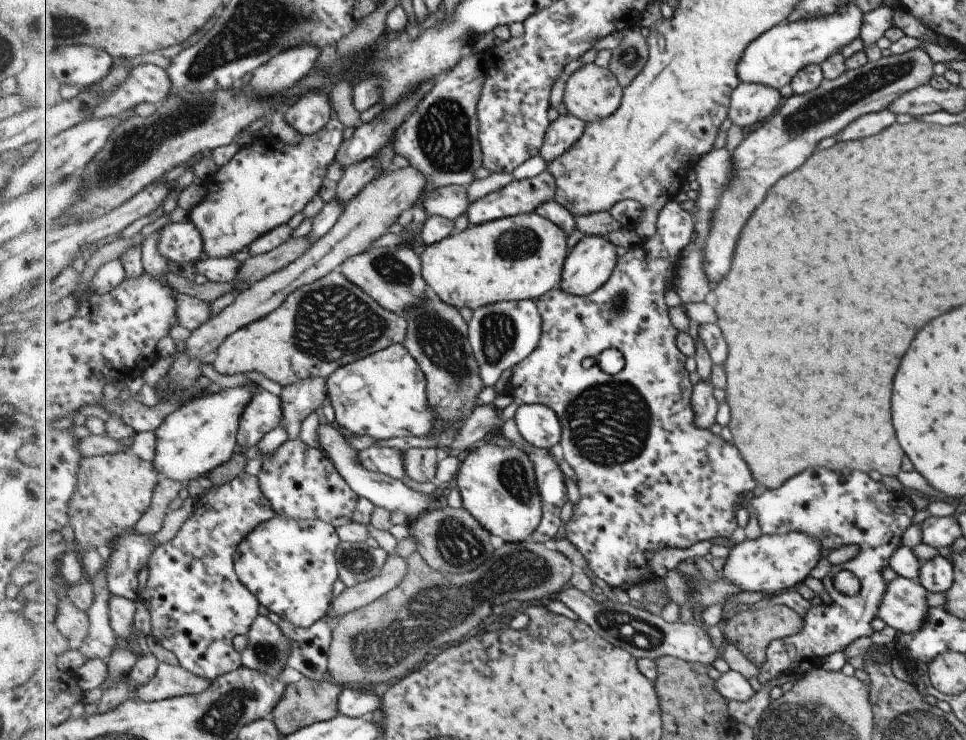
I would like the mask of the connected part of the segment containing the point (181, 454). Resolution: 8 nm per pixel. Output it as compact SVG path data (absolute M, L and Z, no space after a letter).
M248 380L243 388L224 388L220 393L198 398L173 414L155 431L157 446L152 464L162 478L186 484L207 477L235 454L241 416L261 388Z

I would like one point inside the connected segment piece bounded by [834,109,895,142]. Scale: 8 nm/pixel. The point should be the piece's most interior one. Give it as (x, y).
(865, 125)

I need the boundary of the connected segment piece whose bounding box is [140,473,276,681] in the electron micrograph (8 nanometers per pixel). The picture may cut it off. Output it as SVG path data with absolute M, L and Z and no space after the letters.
M241 473L236 476L231 482L222 485L213 485L202 497L194 500L194 510L186 522L182 525L179 532L167 543L159 545L152 554L150 562L147 564L148 579L145 589L140 592L140 600L144 606L149 610L151 620L151 635L155 641L167 650L170 650L177 656L179 664L191 671L194 675L199 675L208 678L210 681L217 680L220 676L237 670L242 664L242 653L235 650L233 646L233 638L239 634L249 634L251 625L258 618L259 604L258 598L239 580L238 574L234 567L235 554L238 550L239 544L246 536L253 532L257 527L263 523L275 518L276 512L271 506L270 500L262 491L260 480L258 476Z

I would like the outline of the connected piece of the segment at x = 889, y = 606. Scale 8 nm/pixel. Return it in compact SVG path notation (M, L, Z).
M903 577L887 583L876 617L896 633L916 633L927 614L927 591L916 581Z

